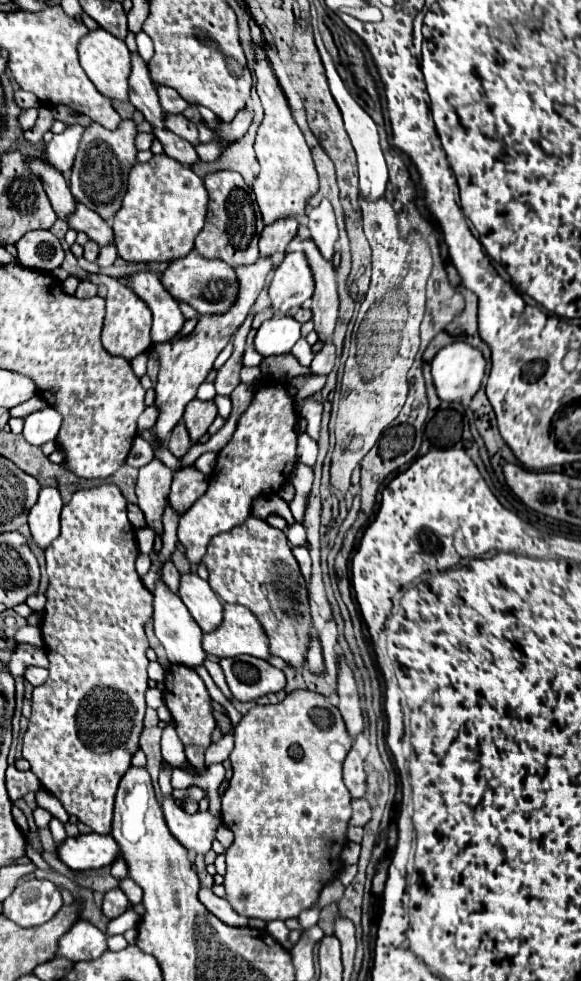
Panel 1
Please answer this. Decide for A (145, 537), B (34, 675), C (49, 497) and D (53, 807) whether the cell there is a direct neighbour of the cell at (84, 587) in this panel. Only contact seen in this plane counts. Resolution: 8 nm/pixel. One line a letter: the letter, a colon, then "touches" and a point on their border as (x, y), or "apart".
A: touches (137, 541)
B: touches (45, 681)
C: touches (59, 529)
D: touches (56, 797)

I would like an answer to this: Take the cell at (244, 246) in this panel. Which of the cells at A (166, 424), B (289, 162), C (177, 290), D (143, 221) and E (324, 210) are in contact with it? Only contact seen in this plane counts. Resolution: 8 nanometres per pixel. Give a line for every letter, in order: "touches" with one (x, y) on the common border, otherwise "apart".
A: touches (249, 263)
B: touches (257, 204)
C: touches (213, 258)
D: touches (206, 212)
E: apart

